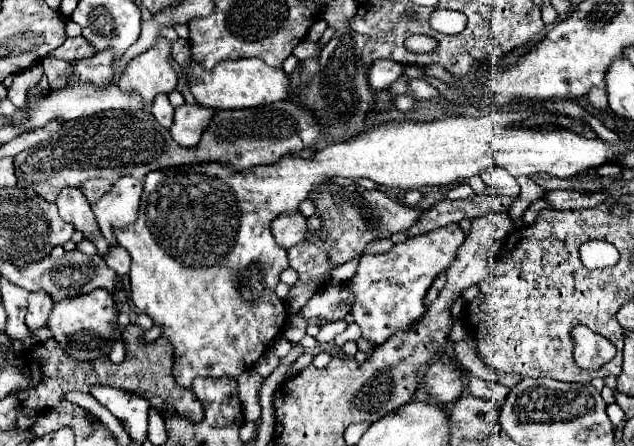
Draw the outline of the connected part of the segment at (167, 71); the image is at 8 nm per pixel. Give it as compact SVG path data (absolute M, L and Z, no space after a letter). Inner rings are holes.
M159 38L155 48L149 48L127 64L117 86L123 92L137 94L145 106L151 106L157 94L171 94L177 86L177 72L167 62L169 54L171 42L167 38Z

